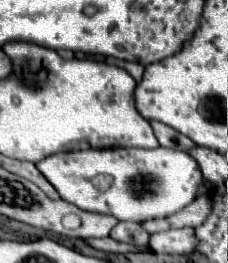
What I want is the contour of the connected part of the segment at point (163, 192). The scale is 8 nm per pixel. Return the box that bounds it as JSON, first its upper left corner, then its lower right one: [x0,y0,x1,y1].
[35,149,201,221]

